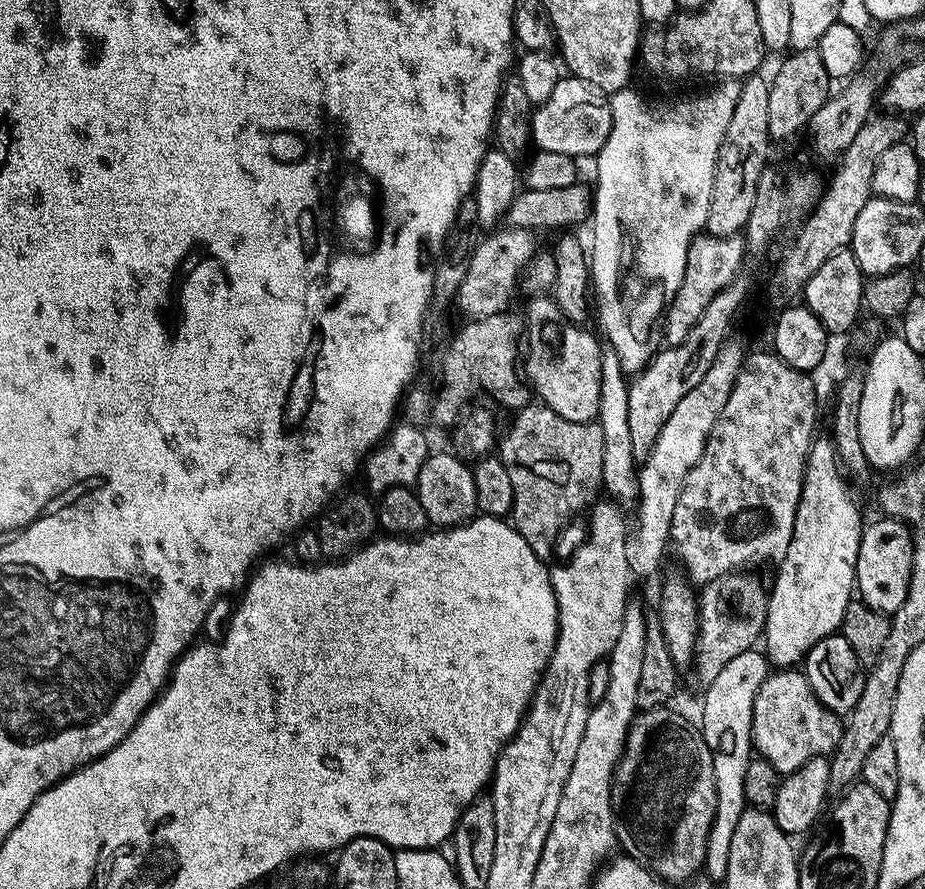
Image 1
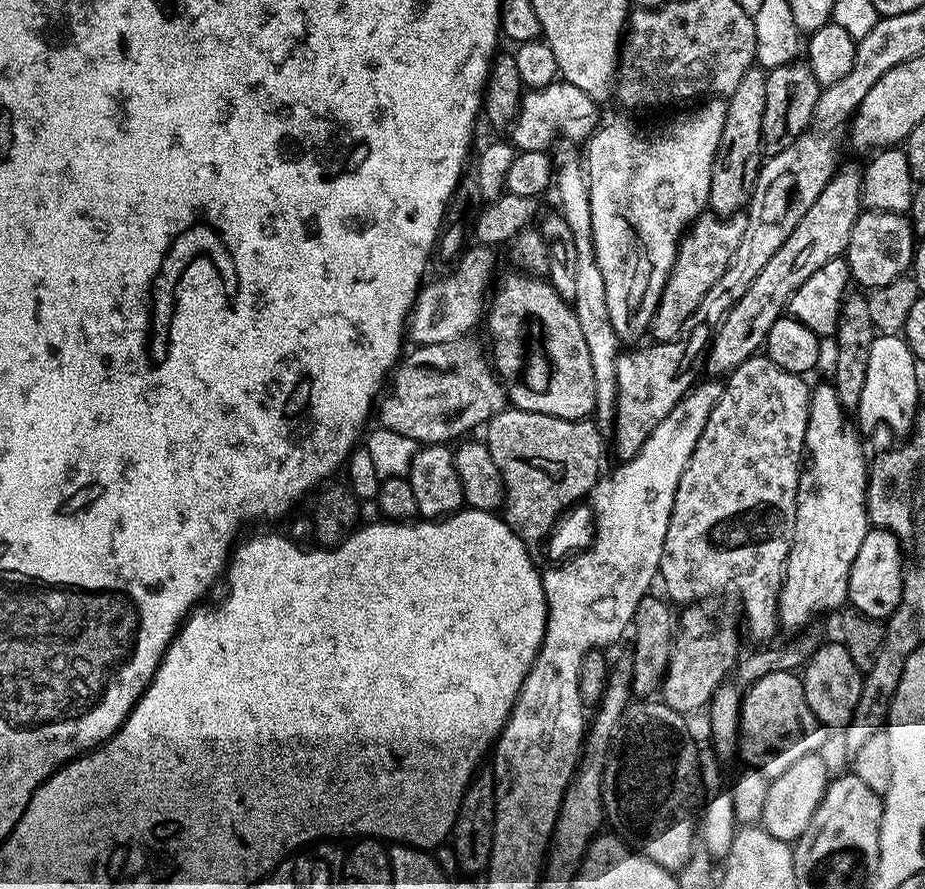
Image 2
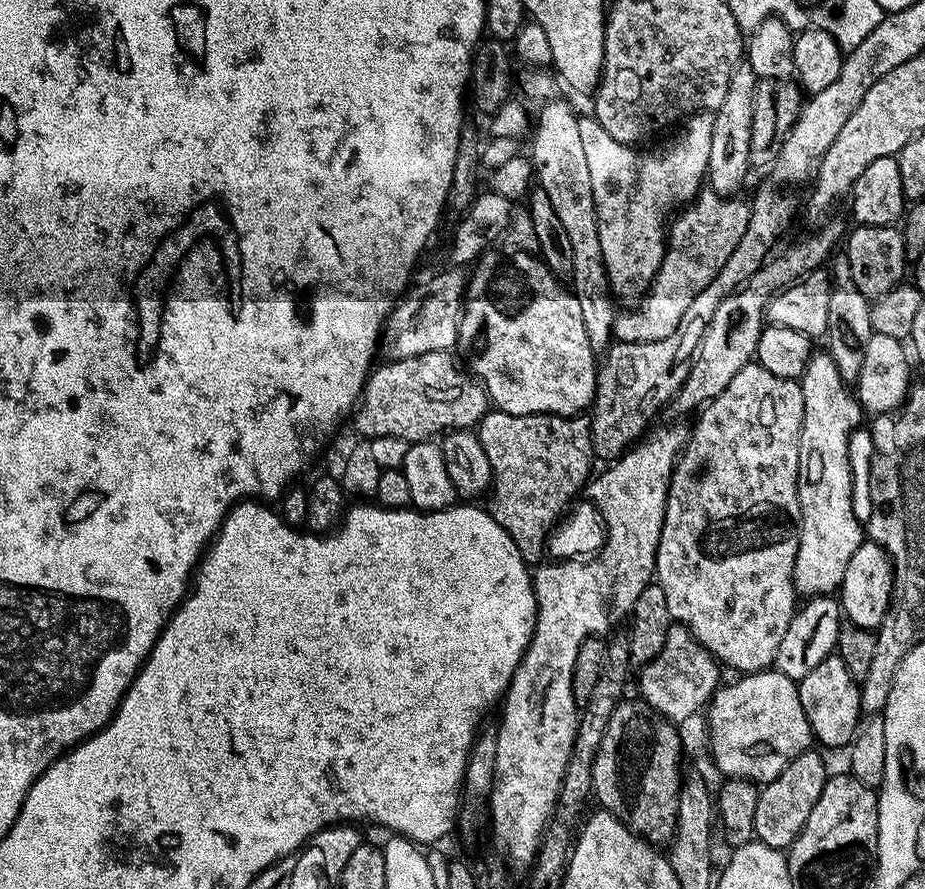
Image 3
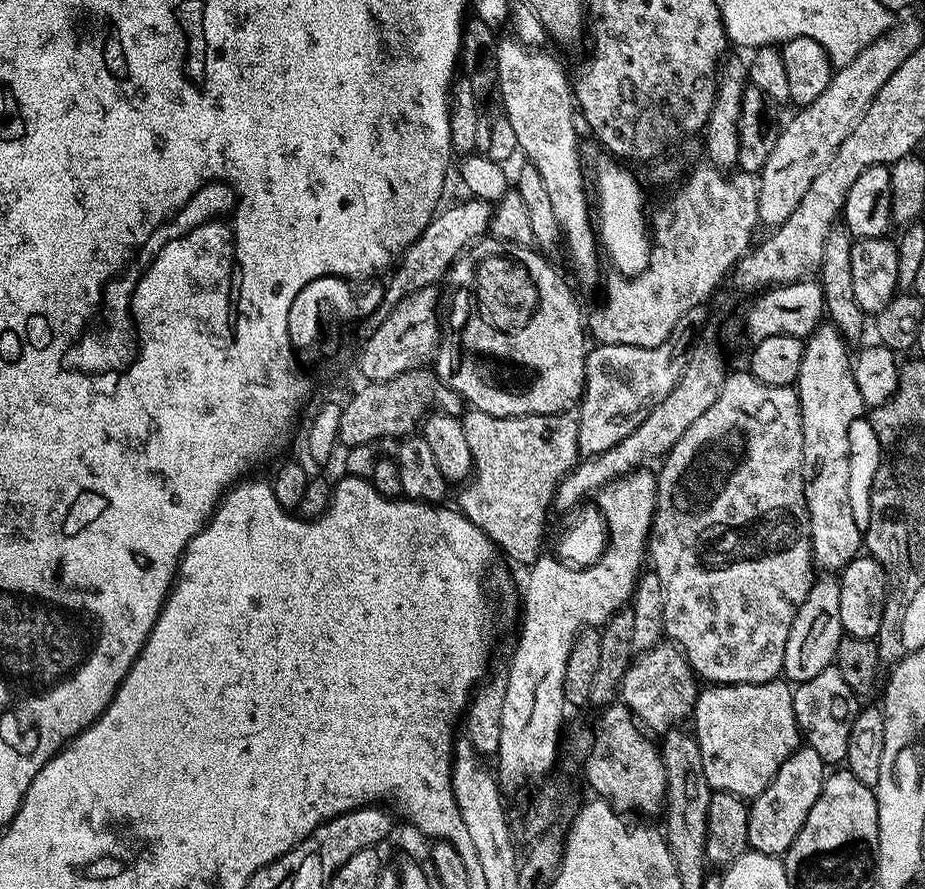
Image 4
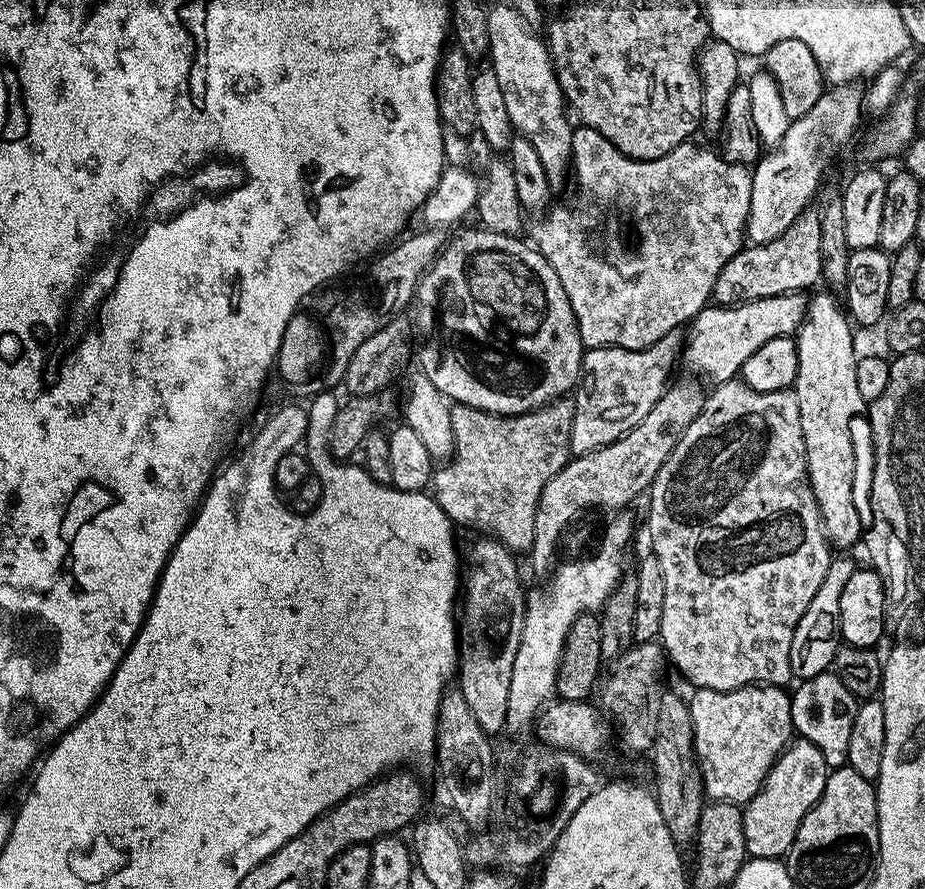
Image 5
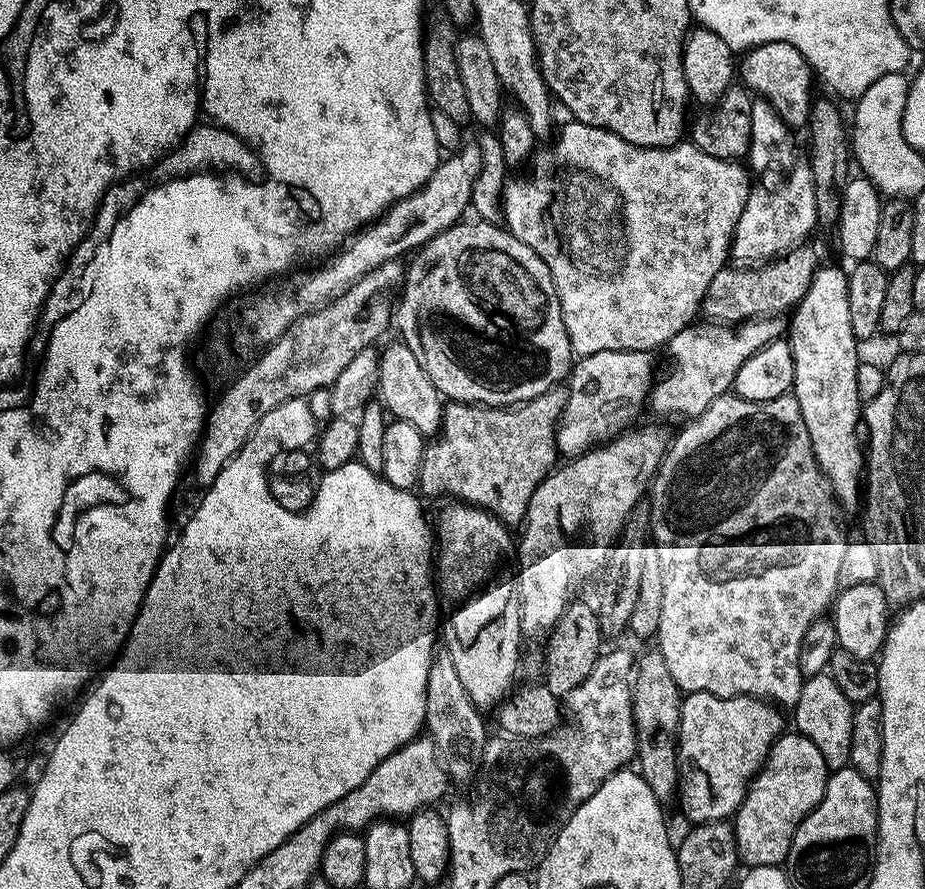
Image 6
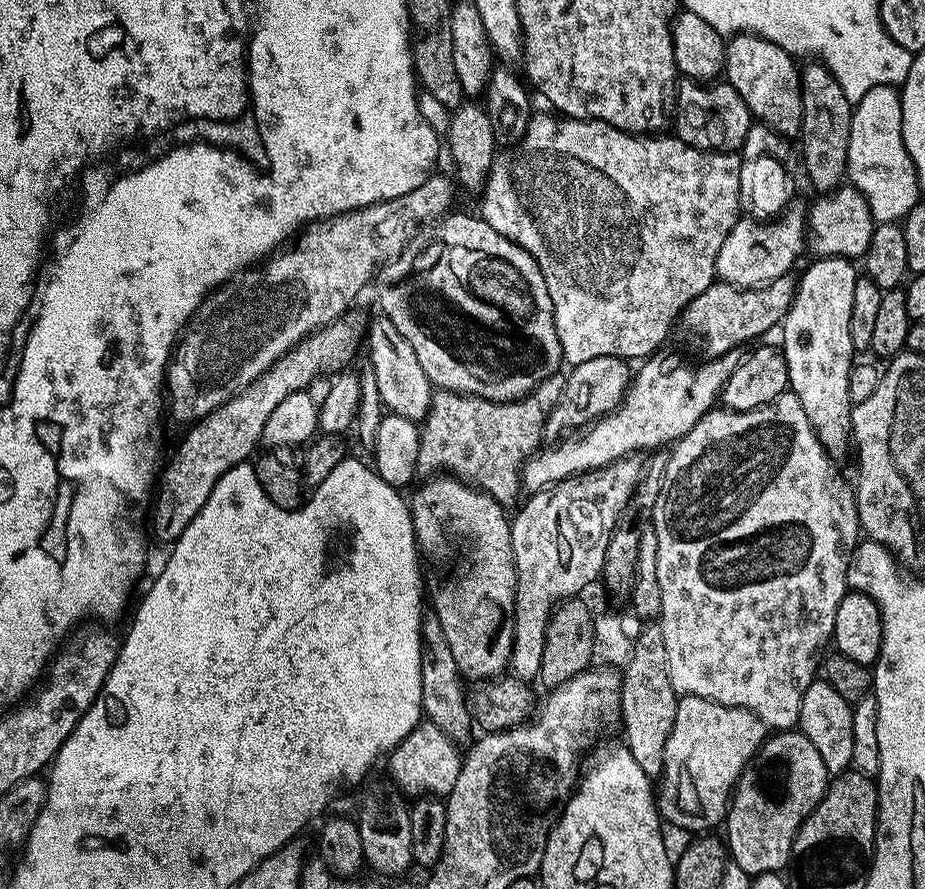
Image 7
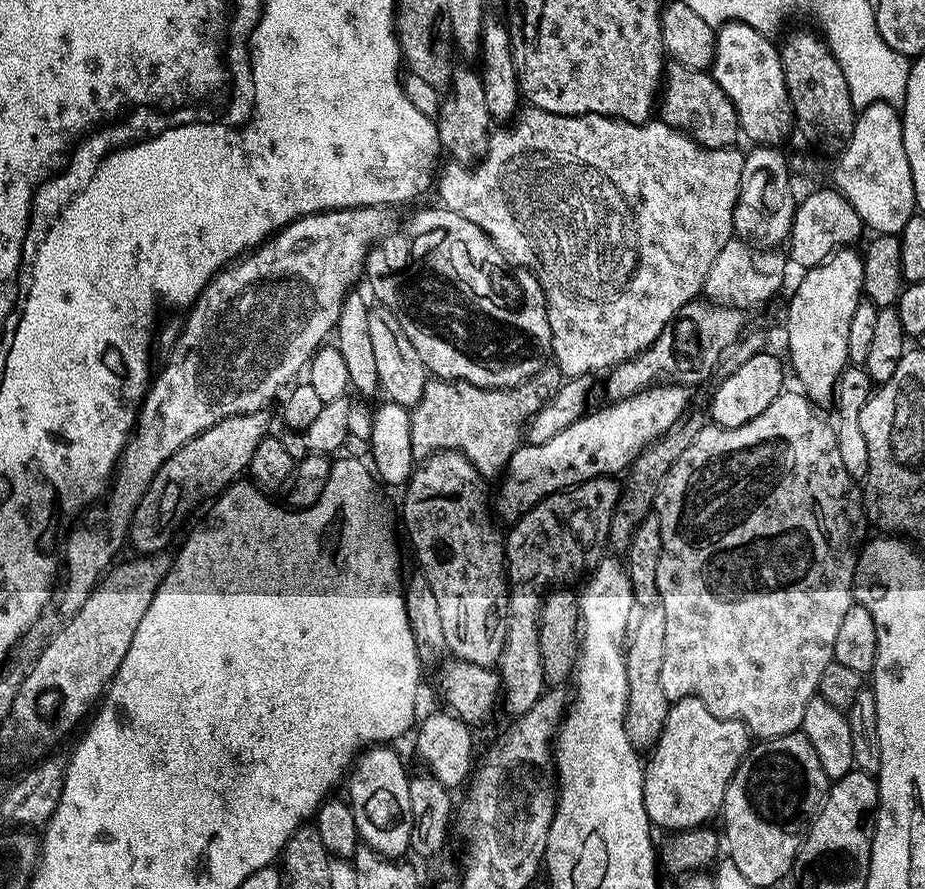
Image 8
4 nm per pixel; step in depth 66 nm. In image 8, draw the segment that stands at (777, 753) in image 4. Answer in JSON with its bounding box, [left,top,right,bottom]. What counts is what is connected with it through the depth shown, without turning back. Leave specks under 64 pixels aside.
[644,696,750,830]

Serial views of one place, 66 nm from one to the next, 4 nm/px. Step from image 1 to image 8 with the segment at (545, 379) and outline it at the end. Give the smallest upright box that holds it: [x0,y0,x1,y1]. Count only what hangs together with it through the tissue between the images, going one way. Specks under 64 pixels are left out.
[363,206,552,388]

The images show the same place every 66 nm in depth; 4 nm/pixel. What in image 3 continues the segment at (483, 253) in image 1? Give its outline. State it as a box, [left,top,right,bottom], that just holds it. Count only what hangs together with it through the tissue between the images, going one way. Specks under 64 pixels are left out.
[382,266,466,360]

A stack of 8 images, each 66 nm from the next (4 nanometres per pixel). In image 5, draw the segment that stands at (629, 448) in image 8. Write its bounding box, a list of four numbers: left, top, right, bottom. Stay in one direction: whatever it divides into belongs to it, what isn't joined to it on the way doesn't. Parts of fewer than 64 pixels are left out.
[682,292,809,386]

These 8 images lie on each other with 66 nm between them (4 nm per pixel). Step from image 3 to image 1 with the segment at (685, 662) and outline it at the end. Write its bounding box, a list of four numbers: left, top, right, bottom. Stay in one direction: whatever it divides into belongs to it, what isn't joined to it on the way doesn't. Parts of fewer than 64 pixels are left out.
[694,570,768,686]

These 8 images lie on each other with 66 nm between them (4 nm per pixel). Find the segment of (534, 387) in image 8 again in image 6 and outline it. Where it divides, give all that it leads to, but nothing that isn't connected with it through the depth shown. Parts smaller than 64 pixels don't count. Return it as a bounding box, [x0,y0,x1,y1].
[419,383,568,525]

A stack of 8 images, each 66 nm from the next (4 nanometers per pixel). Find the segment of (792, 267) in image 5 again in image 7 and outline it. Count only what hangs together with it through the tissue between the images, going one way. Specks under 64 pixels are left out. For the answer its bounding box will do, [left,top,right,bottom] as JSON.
[678,275,796,358]

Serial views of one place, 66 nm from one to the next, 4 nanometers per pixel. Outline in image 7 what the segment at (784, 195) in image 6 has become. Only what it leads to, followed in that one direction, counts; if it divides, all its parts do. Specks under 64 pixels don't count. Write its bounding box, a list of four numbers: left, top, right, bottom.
[717,202,806,288]

